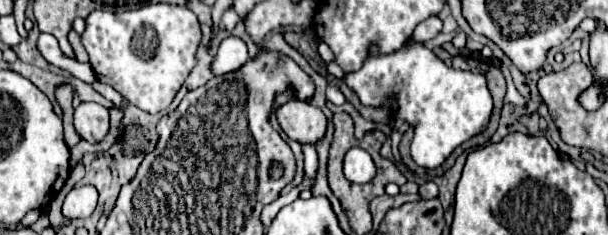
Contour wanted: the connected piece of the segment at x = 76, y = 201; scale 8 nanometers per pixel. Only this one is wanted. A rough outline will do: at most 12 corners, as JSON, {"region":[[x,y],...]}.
{"region":[[75,187],[63,203],[67,219],[89,217],[97,205],[93,187]]}

